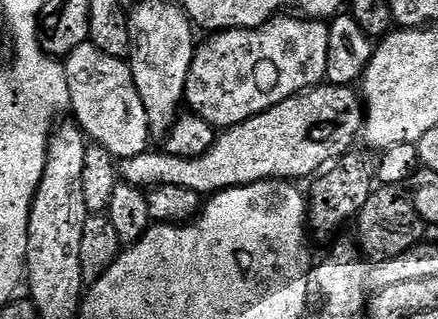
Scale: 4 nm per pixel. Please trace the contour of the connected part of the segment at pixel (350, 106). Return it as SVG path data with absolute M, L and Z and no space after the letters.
M323 83L305 89L295 97L284 99L268 111L249 117L247 121L233 125L231 129L221 130L215 136L214 146L199 157L181 157L165 151L147 151L135 157L123 157L120 161L120 177L123 182L145 191L153 189L156 185L172 185L188 187L188 191L196 191L200 195L223 193L225 189L239 189L257 181L298 179L294 177L310 179L359 144L365 123L364 102L357 88Z

